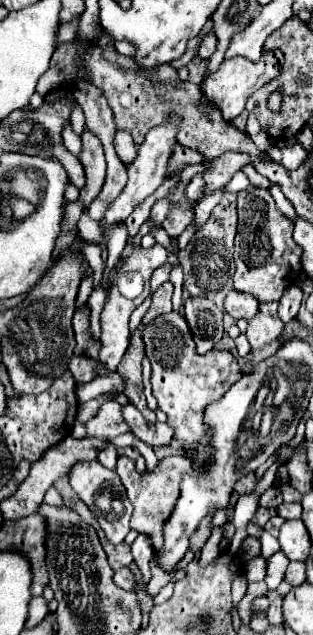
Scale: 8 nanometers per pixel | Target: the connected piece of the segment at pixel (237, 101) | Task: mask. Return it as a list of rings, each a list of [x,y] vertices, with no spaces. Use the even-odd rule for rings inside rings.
[[[274,50],[274,52],[262,52],[262,58],[252,64],[250,60],[244,60],[242,56],[234,56],[230,60],[224,60],[220,64],[220,68],[206,78],[204,82],[204,88],[202,92],[216,102],[218,110],[224,114],[224,120],[232,120],[236,118],[238,114],[244,112],[244,106],[246,106],[246,100],[250,98],[250,94],[260,88],[262,84],[266,84],[268,80],[272,80],[274,76],[278,76],[280,68],[284,64],[284,54],[280,50]]]

